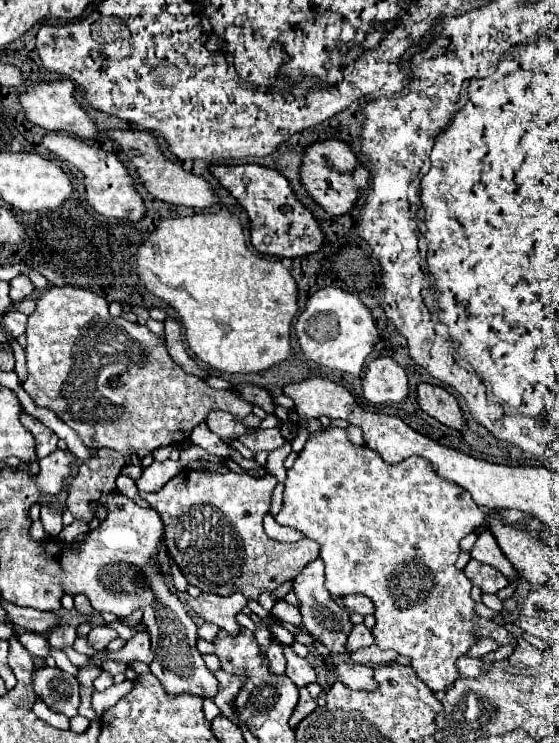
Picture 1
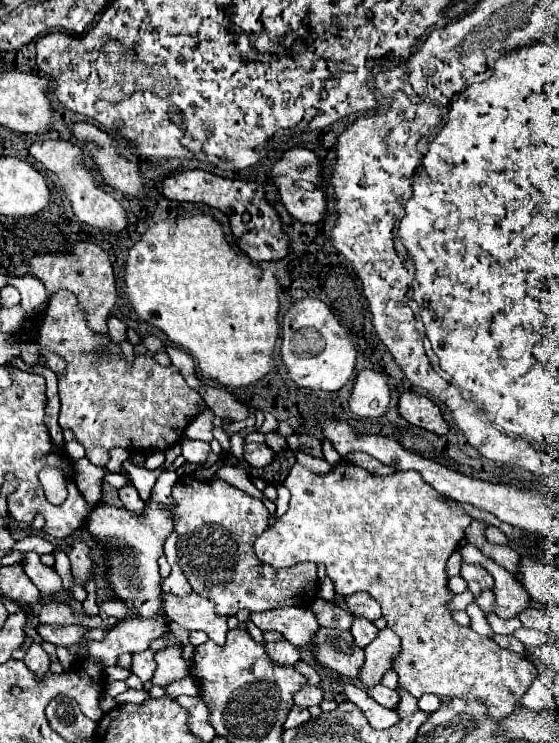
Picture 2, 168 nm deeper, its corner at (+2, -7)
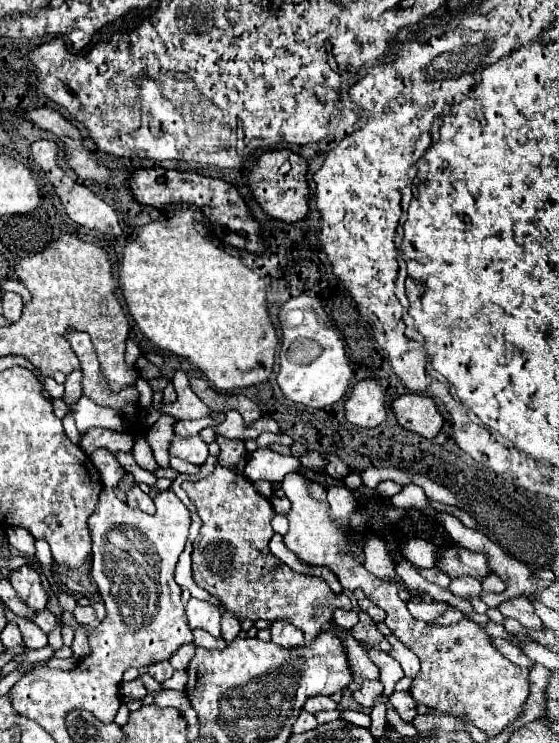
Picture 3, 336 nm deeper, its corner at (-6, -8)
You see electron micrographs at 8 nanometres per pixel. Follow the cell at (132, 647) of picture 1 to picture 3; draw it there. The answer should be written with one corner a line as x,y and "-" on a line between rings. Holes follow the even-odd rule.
159,661
159,663
153,663
153,665
149,665
147,669
145,669
151,677
155,677
155,681
165,681
165,679
169,679
171,675
173,675
173,667
171,667
171,663
169,661

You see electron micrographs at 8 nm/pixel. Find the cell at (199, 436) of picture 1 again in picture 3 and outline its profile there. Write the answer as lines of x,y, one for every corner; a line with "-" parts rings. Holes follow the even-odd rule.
175,437
173,443
171,443
171,449
169,449
171,455
175,457
181,457
189,463
195,463
195,465
203,465
205,459
209,457
209,449
207,449
207,443
203,443
199,437

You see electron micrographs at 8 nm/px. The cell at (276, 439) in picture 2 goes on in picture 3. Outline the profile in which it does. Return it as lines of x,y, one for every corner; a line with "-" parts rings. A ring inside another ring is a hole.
307,451
305,455
301,455
301,457
299,457
299,463
301,463
303,467
317,469
317,471
325,467
325,459
323,459
319,453
315,453
315,451

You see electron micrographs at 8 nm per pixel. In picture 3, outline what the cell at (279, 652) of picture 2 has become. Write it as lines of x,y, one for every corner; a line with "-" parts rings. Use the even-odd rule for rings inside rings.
273,621
269,631
271,631
271,641
281,647
301,647
305,643
301,629
293,627
287,621

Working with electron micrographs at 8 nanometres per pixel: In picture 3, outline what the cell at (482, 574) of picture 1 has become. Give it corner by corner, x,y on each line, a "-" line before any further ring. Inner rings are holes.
459,545
443,547
437,567
443,573
447,573
451,579
475,577
477,581
483,581
493,573
493,569
489,567
489,557
485,553
475,553

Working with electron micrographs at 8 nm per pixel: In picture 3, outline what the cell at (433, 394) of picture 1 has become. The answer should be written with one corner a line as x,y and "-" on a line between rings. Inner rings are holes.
407,393
401,395
393,401
393,413
397,417
397,421
427,439
437,437
437,433
443,427
443,415
439,413
435,401
427,395
415,395
415,393

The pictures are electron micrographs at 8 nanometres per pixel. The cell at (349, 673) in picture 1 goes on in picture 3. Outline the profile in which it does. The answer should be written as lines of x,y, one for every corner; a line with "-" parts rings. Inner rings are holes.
391,693
389,701
391,701
393,709
401,715
403,721
411,721
417,715
417,709
415,709
417,705
409,693

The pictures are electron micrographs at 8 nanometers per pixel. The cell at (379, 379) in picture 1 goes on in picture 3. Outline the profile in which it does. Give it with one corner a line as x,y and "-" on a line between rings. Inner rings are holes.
375,379
359,381
347,403
345,403
345,419
351,425
359,427
377,427
387,417
385,411
385,391

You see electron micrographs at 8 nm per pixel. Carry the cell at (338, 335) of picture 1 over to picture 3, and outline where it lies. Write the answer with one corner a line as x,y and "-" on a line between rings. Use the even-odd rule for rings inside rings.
307,295
293,297
281,307
279,321
283,341
279,353
281,369
277,383
285,397
309,407
325,407
343,399
349,389
353,371
343,341
331,323
329,313
323,309
323,303

